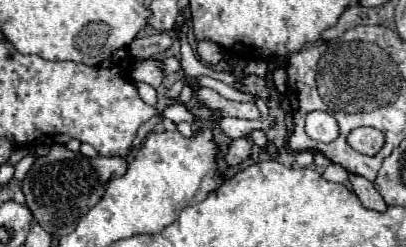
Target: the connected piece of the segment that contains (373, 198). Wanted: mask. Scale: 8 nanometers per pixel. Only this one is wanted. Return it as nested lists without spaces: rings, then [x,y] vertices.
[[[349,175],[349,183],[353,187],[353,193],[359,197],[359,201],[365,209],[375,209],[379,213],[383,213],[387,209],[383,197],[377,193],[377,189],[373,187],[371,181],[367,181],[365,177],[359,177],[359,175]]]

